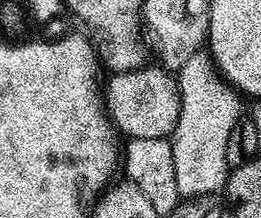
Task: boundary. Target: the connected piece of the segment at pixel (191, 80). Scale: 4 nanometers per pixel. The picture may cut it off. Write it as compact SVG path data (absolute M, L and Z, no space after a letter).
M202 50L181 66L176 81L181 104L171 143L178 192L186 200L209 197L225 189L230 171L227 164L228 135L242 116L242 100L238 92L220 77L213 58Z

